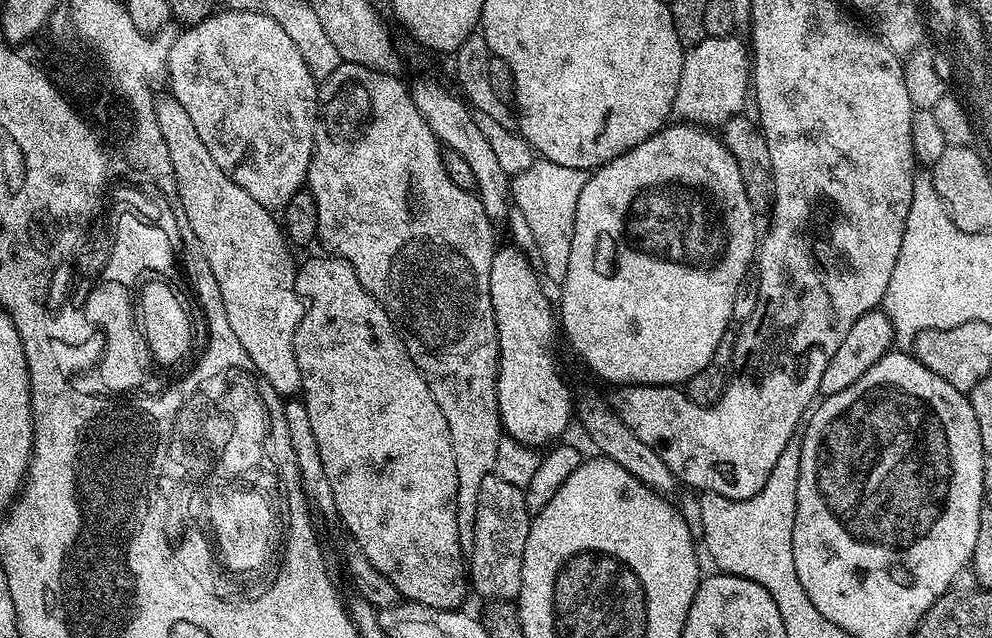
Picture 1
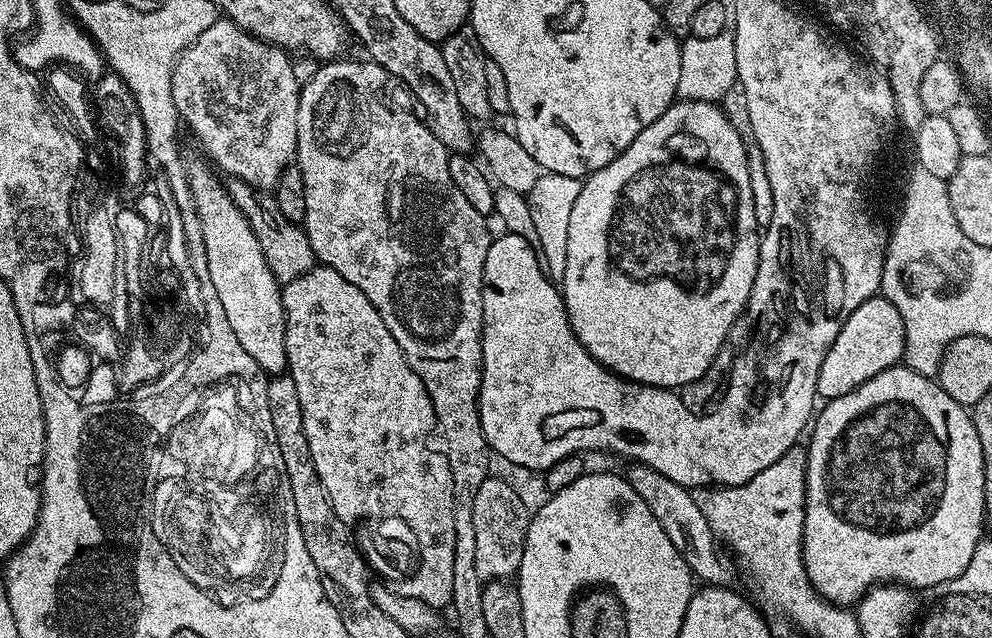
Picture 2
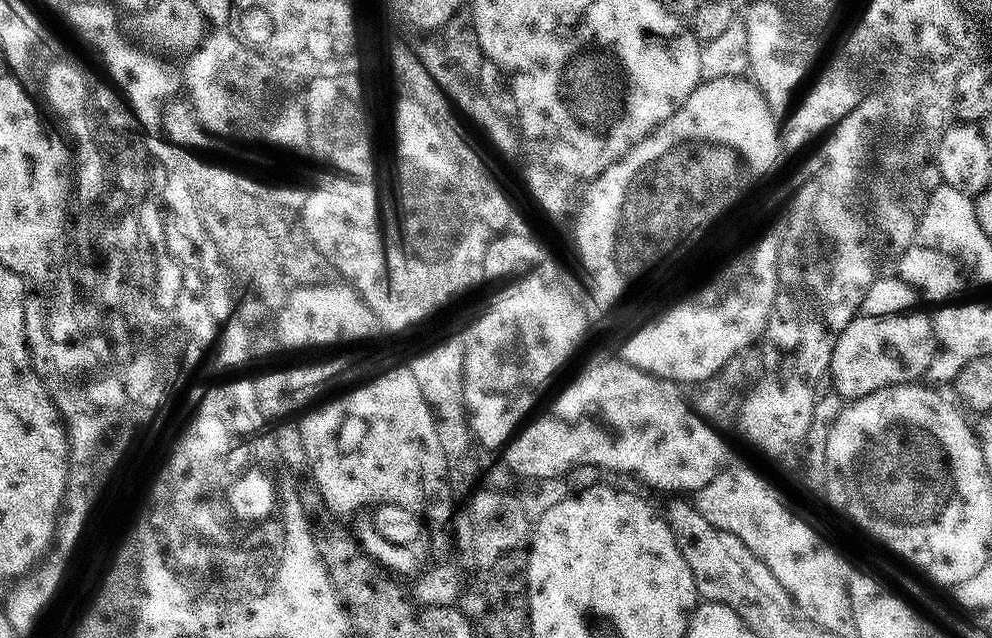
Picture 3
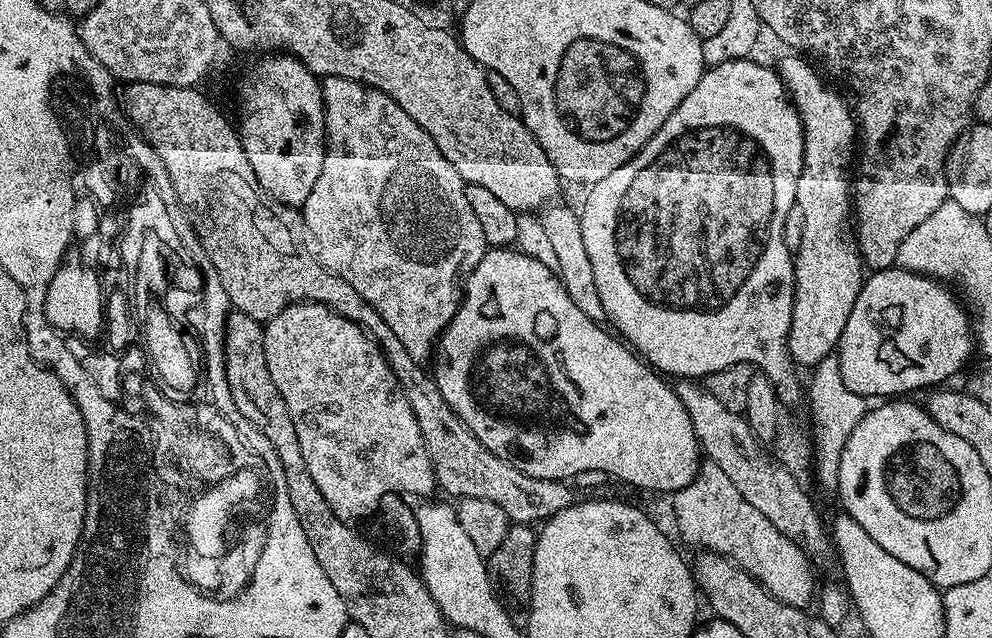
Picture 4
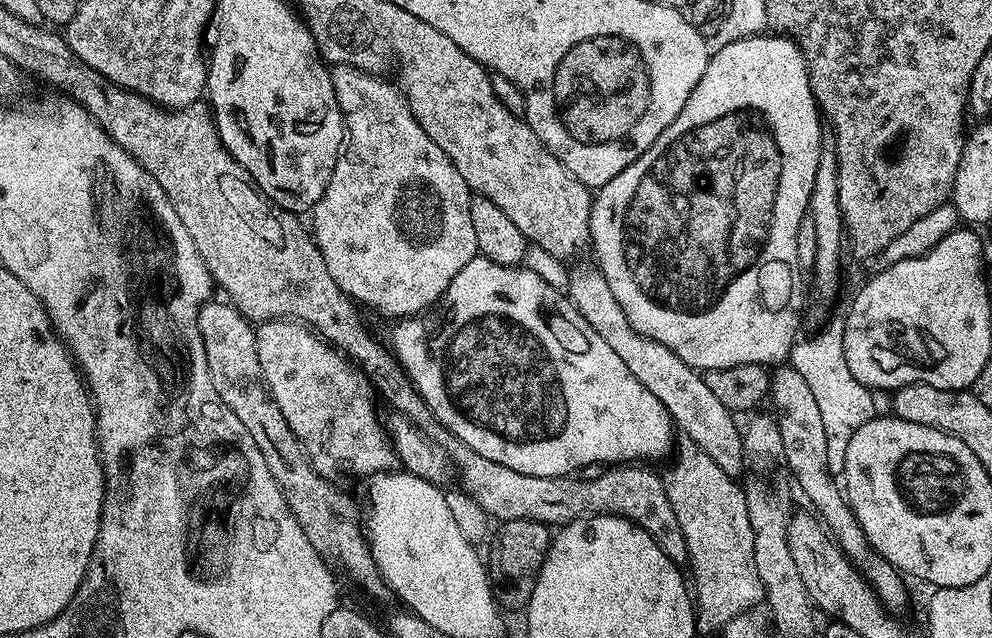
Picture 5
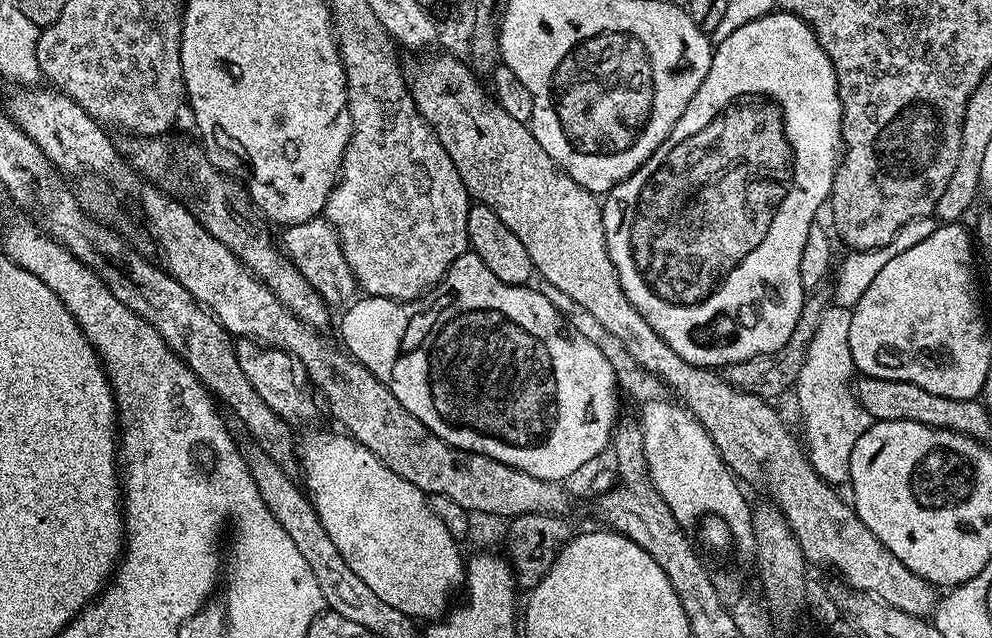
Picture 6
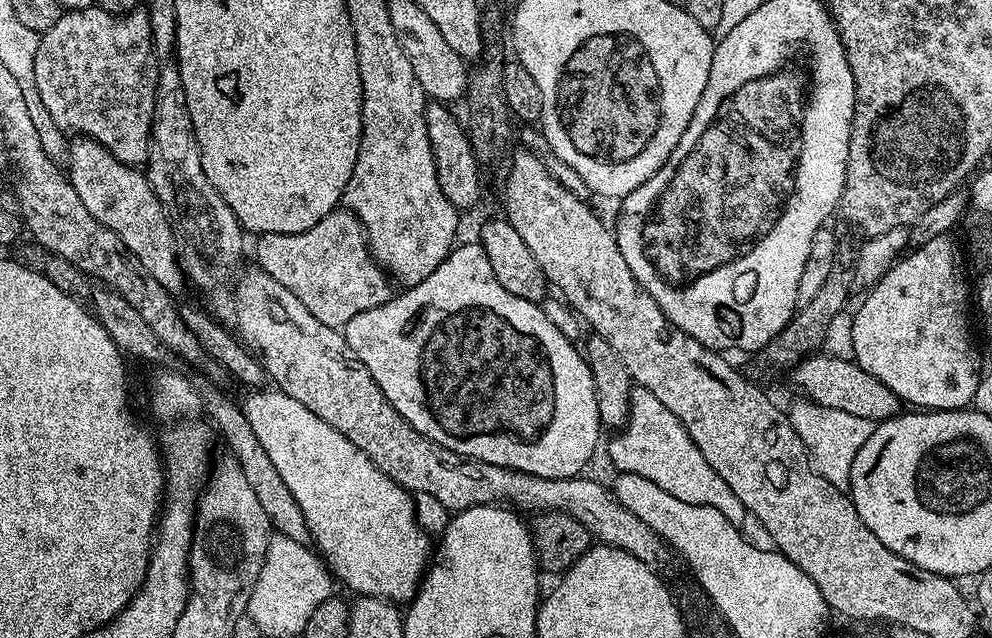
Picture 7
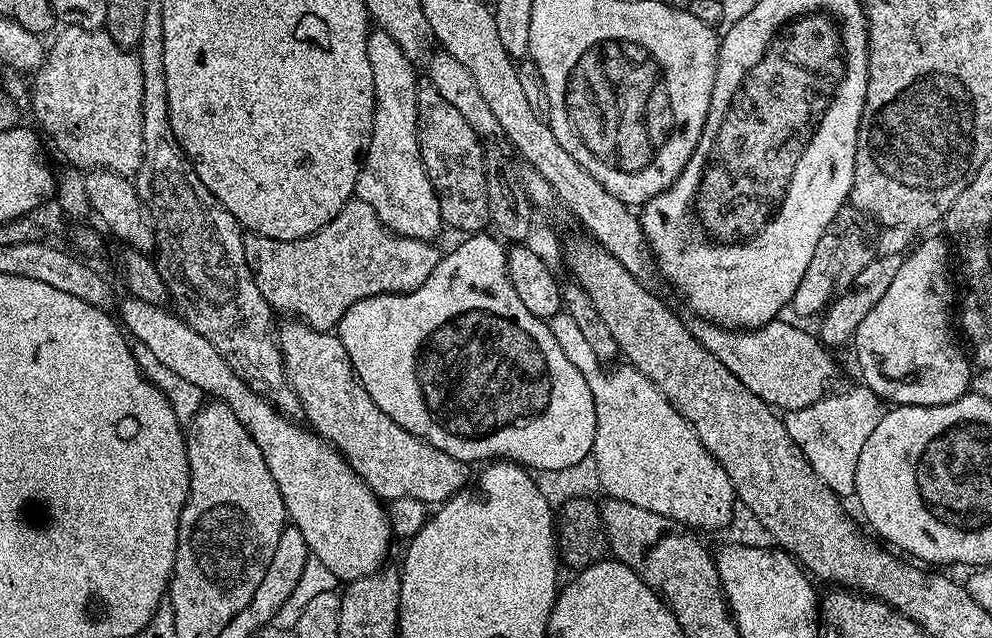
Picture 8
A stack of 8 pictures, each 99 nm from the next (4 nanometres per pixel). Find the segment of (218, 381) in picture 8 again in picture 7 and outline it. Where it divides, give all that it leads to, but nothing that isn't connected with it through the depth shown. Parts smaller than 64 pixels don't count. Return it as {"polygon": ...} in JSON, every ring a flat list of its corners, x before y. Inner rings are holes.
{"polygon":[[264,390,249,391,252,393,242,400,244,417,250,422,250,430,254,430,254,438,258,438,262,450,266,450,266,458,270,458,282,482,286,482,286,490,294,496,298,510,302,510,311,543,328,571,360,596,377,596,393,602,411,601,430,563,430,536,418,526,412,496,398,486,398,482,382,474,346,434,338,434,330,422,322,422,322,418,306,410,302,402,279,390,260,391]]}

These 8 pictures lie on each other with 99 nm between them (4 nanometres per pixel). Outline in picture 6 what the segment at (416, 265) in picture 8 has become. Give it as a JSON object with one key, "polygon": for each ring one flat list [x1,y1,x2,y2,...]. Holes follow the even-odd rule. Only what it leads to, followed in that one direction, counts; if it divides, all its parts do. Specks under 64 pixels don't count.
{"polygon":[[317,218,315,220,307,220,301,224,289,224,283,229,284,244,282,240,282,251,293,266,300,271,302,278,306,278,306,282,323,298,329,306,344,306,349,303,357,295,358,285,356,276,350,270,350,266,346,262,346,254,340,245,340,239,336,233,336,227,333,226,326,218]]}

